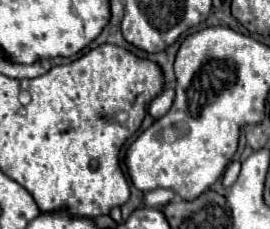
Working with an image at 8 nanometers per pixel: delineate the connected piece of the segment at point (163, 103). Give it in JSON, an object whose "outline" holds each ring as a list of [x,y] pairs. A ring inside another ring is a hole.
{"outline":[[[167,88],[159,98],[155,98],[151,102],[151,114],[155,118],[160,118],[165,115],[171,108],[175,98],[175,91],[173,88]]]}

